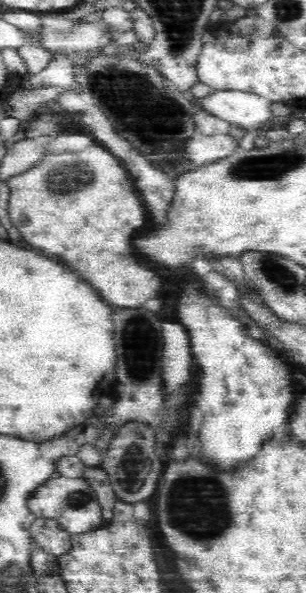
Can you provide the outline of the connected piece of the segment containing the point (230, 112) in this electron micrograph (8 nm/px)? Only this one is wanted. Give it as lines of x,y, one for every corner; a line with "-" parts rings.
215,90
212,97
200,101
198,106
246,131
260,129
273,117
272,103
252,92

